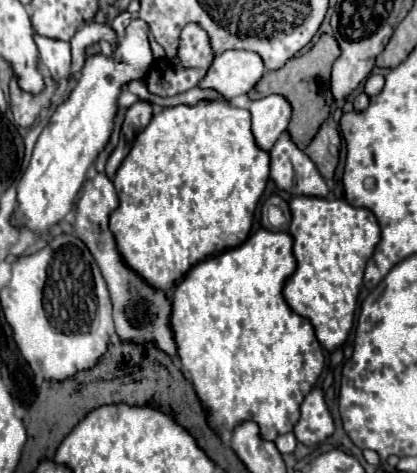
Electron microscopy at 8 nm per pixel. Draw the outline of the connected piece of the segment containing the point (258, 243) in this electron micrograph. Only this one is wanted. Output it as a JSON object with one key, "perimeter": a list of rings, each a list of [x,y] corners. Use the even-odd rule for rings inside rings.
{"perimeter":[[[260,228],[258,232],[254,232],[246,242],[242,242],[240,246],[236,248],[230,248],[214,258],[208,258],[208,260],[202,260],[198,262],[186,276],[184,280],[176,286],[174,290],[174,296],[172,296],[172,328],[174,328],[174,338],[176,338],[176,344],[178,344],[178,354],[182,358],[182,368],[190,372],[192,376],[192,382],[194,382],[194,388],[196,388],[196,394],[198,398],[202,400],[202,404],[206,406],[208,410],[208,420],[210,424],[222,432],[222,428],[226,430],[232,430],[234,426],[238,426],[240,422],[244,420],[254,420],[262,430],[262,438],[266,440],[274,440],[276,436],[280,434],[286,434],[294,428],[294,424],[298,422],[298,416],[300,416],[300,404],[304,400],[304,396],[312,390],[312,386],[316,384],[322,368],[324,368],[324,352],[322,352],[322,346],[314,334],[314,326],[310,324],[308,318],[302,318],[298,316],[284,300],[284,294],[282,294],[282,288],[286,284],[286,280],[294,274],[296,270],[296,258],[294,258],[294,252],[292,252],[292,236],[288,232],[270,232],[266,228]]]}

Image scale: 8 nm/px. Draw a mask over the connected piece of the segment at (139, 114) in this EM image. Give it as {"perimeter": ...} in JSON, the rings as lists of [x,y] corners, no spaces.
{"perimeter":[[[134,102],[128,112],[126,112],[126,120],[122,126],[122,136],[120,136],[120,144],[114,150],[114,154],[110,156],[110,160],[106,162],[106,174],[112,178],[120,166],[120,162],[126,158],[134,138],[138,132],[142,132],[148,122],[152,118],[152,106],[148,102]]]}

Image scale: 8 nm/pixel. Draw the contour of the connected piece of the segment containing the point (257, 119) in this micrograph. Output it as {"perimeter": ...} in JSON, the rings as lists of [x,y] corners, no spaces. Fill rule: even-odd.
{"perimeter":[[[270,94],[260,100],[252,100],[248,106],[252,114],[252,134],[260,148],[270,150],[278,136],[288,128],[292,106],[280,94]]]}

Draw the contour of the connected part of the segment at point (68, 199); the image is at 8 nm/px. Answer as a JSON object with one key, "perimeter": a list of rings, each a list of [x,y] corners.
{"perimeter":[[[134,18],[124,36],[118,38],[110,56],[88,56],[82,68],[82,78],[70,92],[70,96],[54,110],[50,122],[42,130],[26,174],[18,184],[18,210],[14,222],[26,226],[32,232],[46,230],[58,224],[72,208],[72,200],[80,190],[88,168],[96,162],[98,154],[106,148],[112,130],[114,116],[118,112],[118,98],[122,86],[132,80],[142,80],[152,66],[150,50],[150,26],[142,18]]]}

